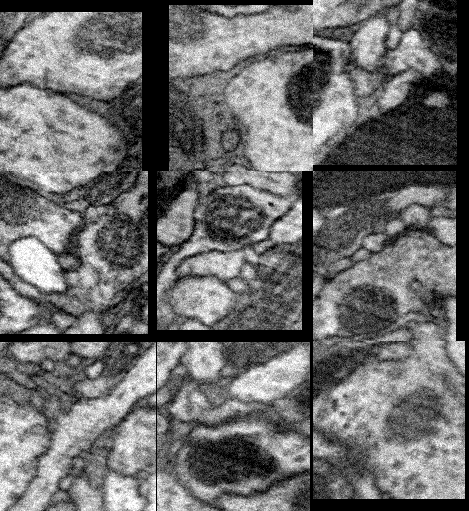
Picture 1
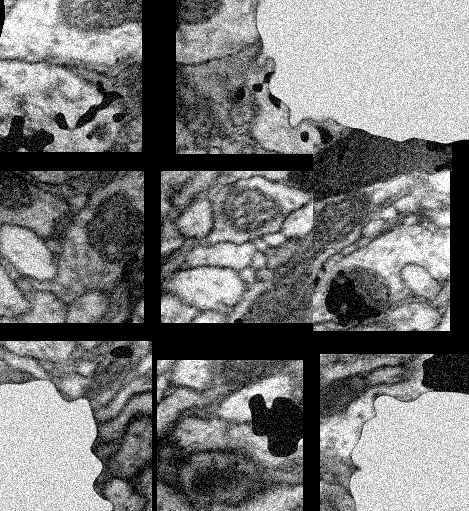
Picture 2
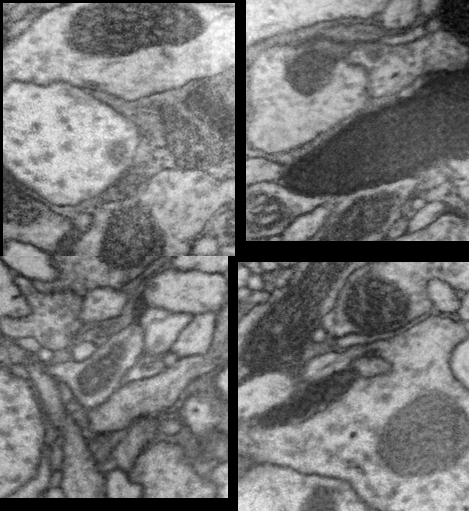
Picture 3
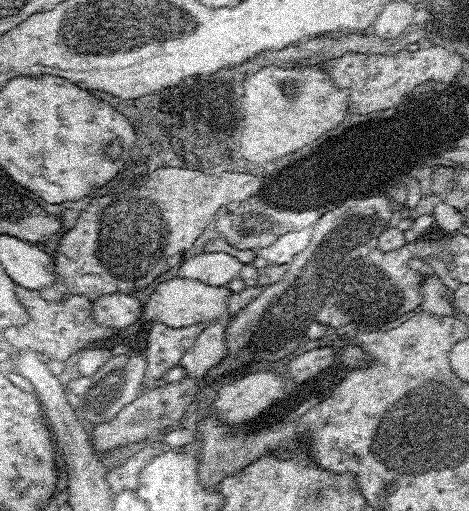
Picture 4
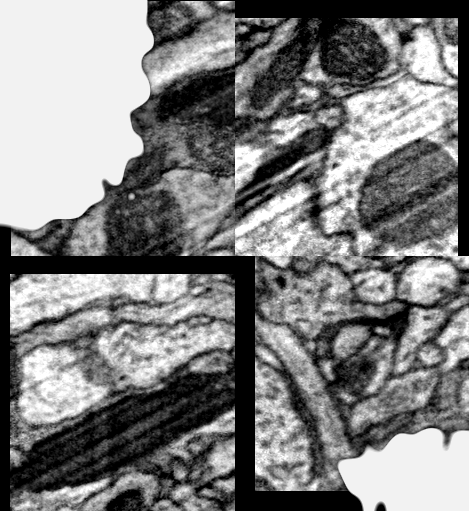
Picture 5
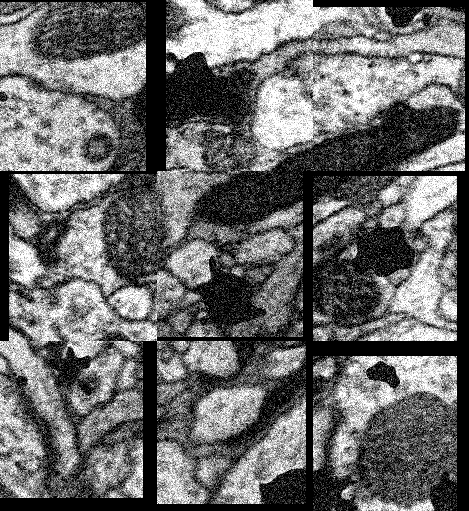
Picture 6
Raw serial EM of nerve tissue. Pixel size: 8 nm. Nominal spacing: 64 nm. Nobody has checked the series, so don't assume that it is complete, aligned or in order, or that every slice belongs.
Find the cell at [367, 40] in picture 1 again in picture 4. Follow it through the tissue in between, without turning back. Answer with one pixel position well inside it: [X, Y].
[395, 16]

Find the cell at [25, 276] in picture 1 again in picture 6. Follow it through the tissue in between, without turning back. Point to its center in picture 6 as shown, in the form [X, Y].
[17, 259]

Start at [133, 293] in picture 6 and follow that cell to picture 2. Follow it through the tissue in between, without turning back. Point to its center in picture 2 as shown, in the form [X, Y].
[91, 307]

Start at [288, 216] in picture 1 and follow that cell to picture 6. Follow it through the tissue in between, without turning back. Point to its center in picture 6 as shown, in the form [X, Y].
[269, 248]

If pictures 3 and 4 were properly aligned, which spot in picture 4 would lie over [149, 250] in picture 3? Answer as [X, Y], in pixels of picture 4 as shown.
[147, 248]

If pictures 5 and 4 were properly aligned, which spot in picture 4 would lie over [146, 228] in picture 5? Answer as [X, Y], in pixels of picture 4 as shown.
[136, 227]

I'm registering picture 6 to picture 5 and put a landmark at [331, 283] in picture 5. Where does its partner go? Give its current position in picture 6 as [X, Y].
[86, 306]

